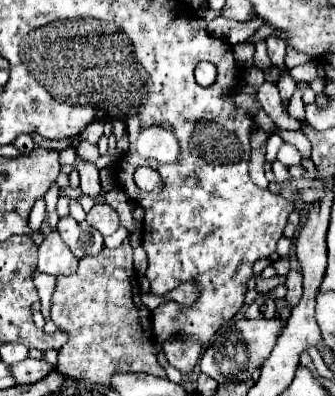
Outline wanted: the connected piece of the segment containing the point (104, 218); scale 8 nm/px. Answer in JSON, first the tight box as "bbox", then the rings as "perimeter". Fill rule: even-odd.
{"bbox":[86,205,120,237],"perimeter":[[[96,205],[96,207],[92,207],[92,211],[88,213],[86,221],[88,221],[94,229],[98,229],[104,237],[106,237],[106,235],[112,235],[112,233],[120,227],[120,223],[118,223],[118,213],[116,213],[110,205]]]}

